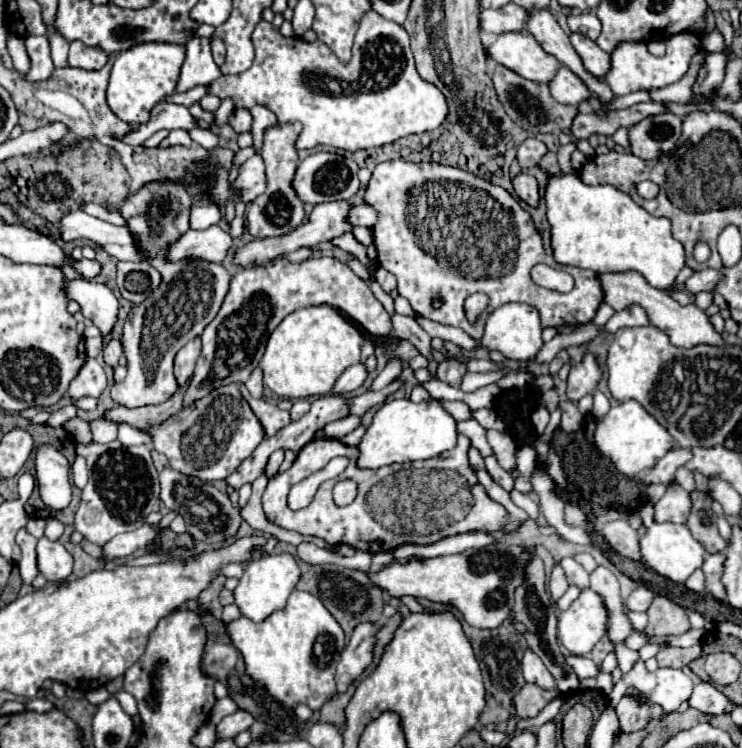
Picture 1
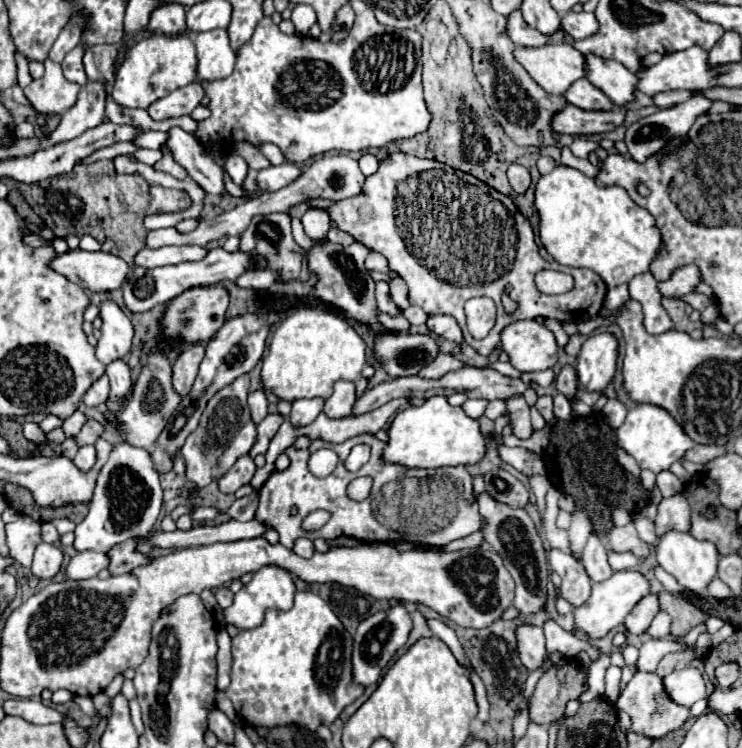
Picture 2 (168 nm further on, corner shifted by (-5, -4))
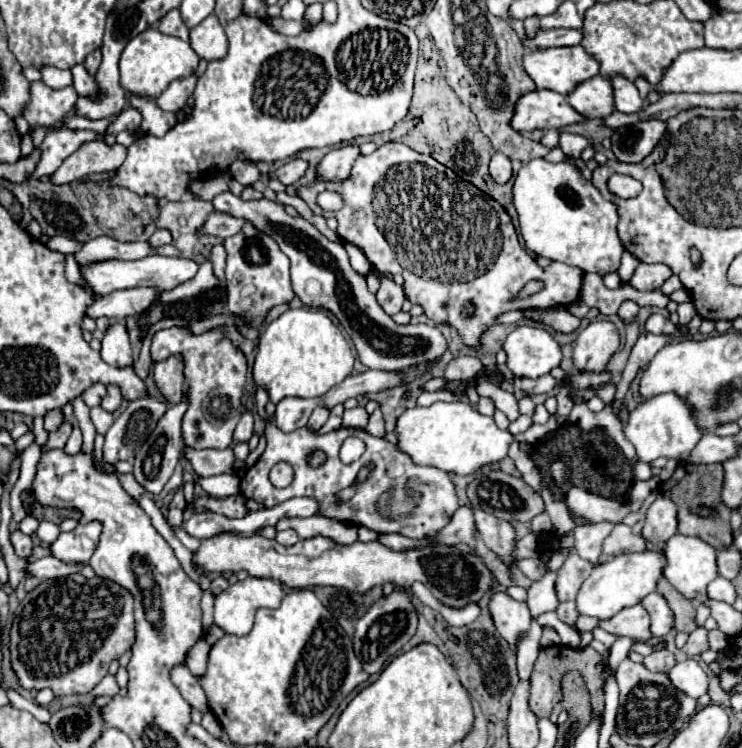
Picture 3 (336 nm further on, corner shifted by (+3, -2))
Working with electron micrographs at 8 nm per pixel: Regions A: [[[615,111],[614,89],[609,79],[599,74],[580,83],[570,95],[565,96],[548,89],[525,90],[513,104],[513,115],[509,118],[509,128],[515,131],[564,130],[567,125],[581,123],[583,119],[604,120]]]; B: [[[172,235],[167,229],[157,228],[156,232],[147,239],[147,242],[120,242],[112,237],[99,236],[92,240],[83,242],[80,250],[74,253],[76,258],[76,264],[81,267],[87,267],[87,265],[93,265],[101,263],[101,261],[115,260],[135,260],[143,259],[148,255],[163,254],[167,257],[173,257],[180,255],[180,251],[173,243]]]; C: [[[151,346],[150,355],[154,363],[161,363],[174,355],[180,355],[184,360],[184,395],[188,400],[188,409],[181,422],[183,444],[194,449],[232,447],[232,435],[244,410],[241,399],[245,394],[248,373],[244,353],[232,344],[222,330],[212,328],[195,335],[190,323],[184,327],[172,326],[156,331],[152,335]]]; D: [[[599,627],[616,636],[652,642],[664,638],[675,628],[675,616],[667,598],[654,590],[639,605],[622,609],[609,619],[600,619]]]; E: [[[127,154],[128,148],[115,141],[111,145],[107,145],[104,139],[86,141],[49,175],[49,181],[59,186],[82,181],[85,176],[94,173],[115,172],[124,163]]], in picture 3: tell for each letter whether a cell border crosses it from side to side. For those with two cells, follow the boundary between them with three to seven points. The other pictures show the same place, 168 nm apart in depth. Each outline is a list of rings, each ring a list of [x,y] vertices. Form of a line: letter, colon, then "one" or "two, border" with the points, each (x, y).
A: two, border (567, 96), (567, 102), (583, 118)
B: two, border (146, 242), (152, 247), (173, 243)
C: one
D: two, border (639, 605), (649, 617), (650, 630), (655, 638)
E: one

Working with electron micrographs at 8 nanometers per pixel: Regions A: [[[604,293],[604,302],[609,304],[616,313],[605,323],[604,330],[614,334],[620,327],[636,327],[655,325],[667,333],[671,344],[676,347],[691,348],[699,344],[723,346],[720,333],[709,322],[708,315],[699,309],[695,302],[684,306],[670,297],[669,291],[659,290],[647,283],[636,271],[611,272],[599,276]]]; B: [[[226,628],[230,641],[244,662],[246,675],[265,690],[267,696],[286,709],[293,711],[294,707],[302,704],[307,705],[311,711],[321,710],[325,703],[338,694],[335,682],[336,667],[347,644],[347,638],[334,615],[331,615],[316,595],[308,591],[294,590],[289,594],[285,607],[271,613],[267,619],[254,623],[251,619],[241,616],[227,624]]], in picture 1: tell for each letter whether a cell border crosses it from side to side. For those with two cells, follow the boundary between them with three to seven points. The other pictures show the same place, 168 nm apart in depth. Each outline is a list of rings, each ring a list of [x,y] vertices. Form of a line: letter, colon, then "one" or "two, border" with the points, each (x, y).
A: two, border (616, 312), (631, 304), (638, 304), (646, 312), (650, 323)
B: one

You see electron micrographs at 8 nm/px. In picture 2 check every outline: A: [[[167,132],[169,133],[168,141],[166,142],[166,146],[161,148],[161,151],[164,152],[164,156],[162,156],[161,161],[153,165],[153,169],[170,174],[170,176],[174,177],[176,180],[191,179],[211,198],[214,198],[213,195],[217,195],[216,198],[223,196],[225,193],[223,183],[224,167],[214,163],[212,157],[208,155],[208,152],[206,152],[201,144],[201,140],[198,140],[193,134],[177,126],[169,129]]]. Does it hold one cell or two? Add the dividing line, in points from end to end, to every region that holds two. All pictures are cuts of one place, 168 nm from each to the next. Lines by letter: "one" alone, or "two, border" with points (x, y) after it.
A: two, border (166, 145), (171, 156), (187, 172), (188, 178)

